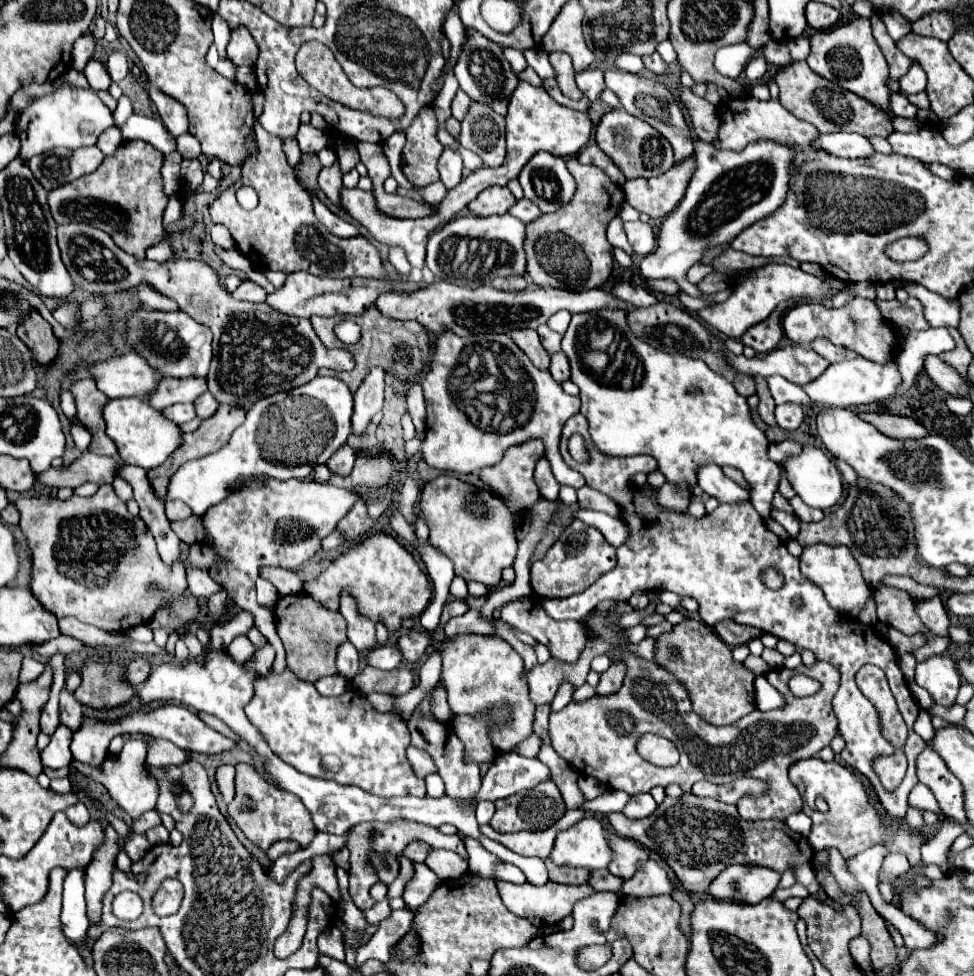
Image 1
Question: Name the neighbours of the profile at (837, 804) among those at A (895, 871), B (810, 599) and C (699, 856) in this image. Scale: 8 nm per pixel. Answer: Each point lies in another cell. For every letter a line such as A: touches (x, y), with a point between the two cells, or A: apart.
A: touches (903, 855)
B: touches (852, 769)
C: touches (810, 844)

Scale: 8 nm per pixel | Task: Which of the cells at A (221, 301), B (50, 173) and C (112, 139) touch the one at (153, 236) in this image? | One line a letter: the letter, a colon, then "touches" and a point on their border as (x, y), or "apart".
A: touches (106, 234)
B: touches (63, 185)
C: touches (114, 151)

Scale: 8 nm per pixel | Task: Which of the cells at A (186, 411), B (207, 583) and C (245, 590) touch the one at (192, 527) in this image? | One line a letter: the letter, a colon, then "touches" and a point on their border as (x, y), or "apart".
A: apart
B: touches (185, 541)
C: touches (203, 528)

